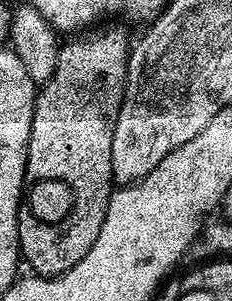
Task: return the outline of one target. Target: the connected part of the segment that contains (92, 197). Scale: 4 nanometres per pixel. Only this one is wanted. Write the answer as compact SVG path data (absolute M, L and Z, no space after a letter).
M96 31L89 33L94 35L86 39L73 37L70 43L61 43L55 73L40 84L37 100L33 103L25 166L27 186L19 209L19 241L22 260L26 264L29 262L28 270L34 275L62 275L71 269L71 265L79 265L79 261L87 257L91 245L95 245L95 237L99 237L99 229L103 229L107 205L115 190L111 141L119 109L125 100L131 39L129 43L128 37L121 31Z

